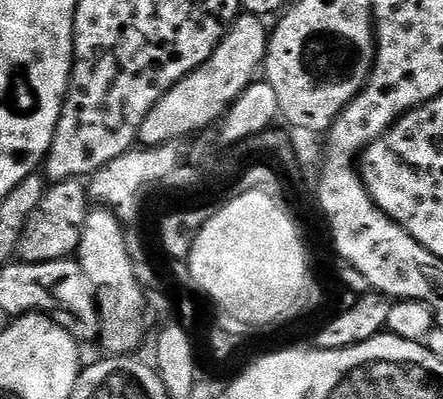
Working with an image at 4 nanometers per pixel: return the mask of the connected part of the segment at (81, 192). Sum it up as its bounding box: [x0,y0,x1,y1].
[16,179,91,264]

